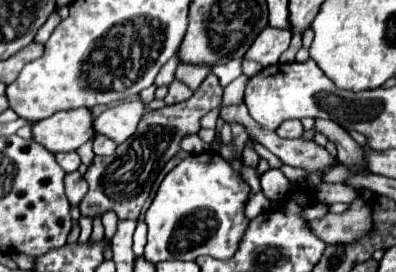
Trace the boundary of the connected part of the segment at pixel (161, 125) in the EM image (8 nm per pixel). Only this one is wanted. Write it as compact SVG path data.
M209 72L207 78L201 82L201 86L195 90L193 98L189 98L181 104L165 106L161 110L147 110L137 126L135 134L131 134L131 138L127 138L123 144L119 144L115 154L95 156L93 162L89 164L89 168L85 172L89 192L85 194L85 198L79 204L81 214L87 214L93 218L95 214L113 210L113 212L117 212L119 220L125 220L125 218L137 220L157 174L163 170L167 160L171 160L179 152L181 140L187 134L199 132L199 128L201 128L199 120L209 110L213 110L221 104L221 96L223 96L223 88L219 86L219 80L215 78L213 72Z

